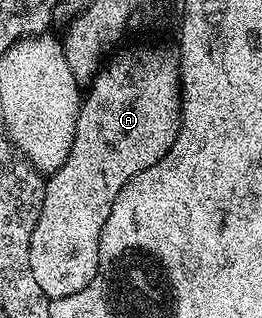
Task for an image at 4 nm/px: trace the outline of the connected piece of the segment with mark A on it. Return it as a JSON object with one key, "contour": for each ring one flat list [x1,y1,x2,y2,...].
{"contour":[[126,48,123,52,117,52,109,57,105,66,99,68,98,75,89,85,90,93,87,91,83,95,78,106,72,150,68,150,64,166,60,166,46,180,40,218,32,230,32,274,36,274,40,290,44,290,50,301,76,294,84,290,92,278,96,278,100,234,104,230,104,222,108,222,108,214,112,214,112,202,116,202,120,190,124,190,130,179,168,154,182,125,182,69,179,57,175,53,173,56,166,48]]}

